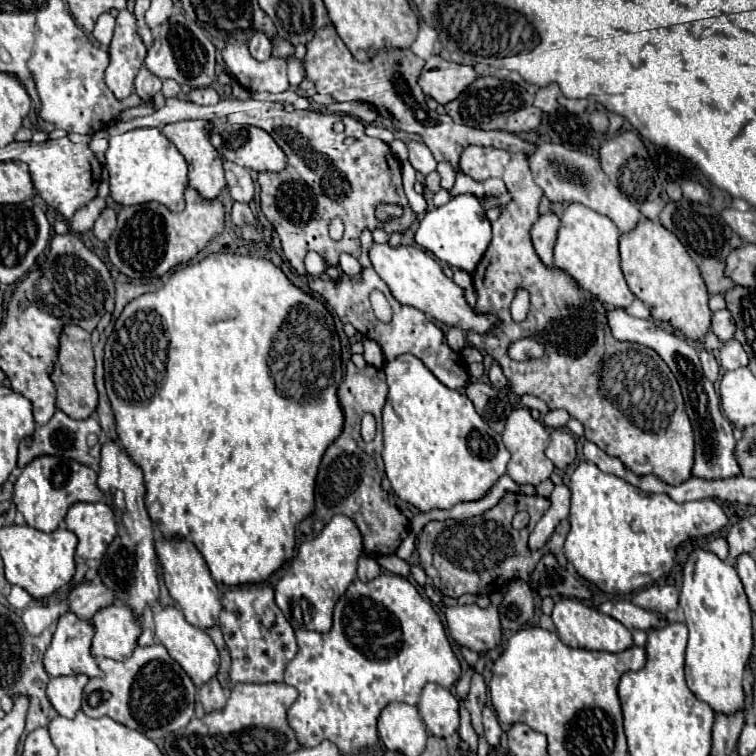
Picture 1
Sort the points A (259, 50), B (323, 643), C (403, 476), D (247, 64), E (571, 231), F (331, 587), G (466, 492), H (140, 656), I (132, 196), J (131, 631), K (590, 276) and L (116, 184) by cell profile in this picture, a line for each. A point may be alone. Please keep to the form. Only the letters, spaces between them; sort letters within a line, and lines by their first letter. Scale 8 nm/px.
A
B
C G
D
E K
F
H
I L
J

